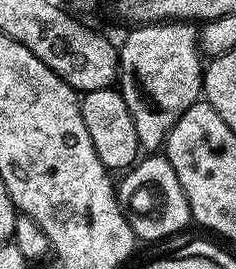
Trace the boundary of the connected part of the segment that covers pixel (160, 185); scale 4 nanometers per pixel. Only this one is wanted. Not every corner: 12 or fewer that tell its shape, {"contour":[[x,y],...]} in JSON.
{"contour":[[165,154],[117,180],[139,240],[191,226],[188,197]]}

